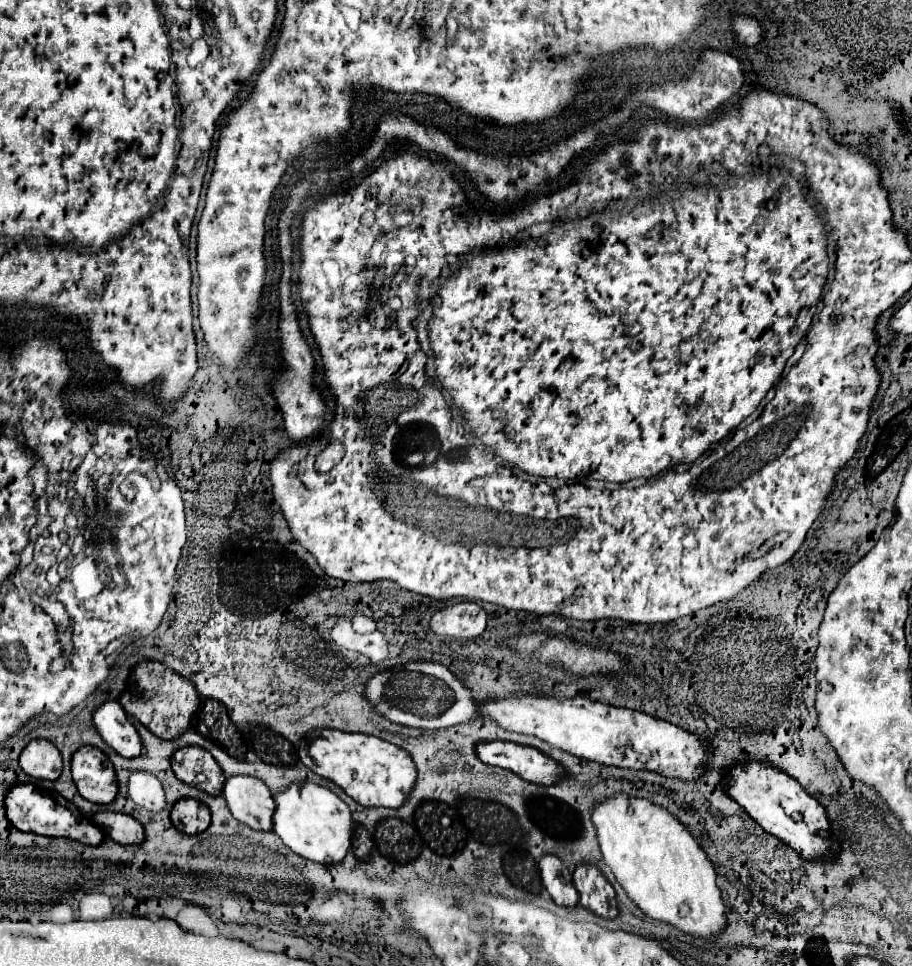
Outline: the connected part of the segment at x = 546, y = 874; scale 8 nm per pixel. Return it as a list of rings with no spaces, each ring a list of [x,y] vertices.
[[[551,853],[543,855],[543,859],[539,861],[539,871],[543,885],[547,887],[549,895],[557,905],[577,905],[579,893],[573,887],[569,869],[563,865],[563,861],[557,855]]]

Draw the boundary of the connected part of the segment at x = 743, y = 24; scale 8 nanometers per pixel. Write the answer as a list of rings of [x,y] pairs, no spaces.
[[[735,17],[735,19],[733,19],[733,31],[735,31],[739,43],[755,45],[755,43],[761,41],[761,31],[763,31],[763,29],[761,29],[759,21],[755,21],[755,19]]]

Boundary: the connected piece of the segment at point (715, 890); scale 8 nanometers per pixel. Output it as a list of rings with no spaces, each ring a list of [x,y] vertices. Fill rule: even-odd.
[[[615,793],[593,807],[591,821],[597,829],[605,863],[611,867],[621,887],[643,909],[645,915],[659,921],[667,921],[695,937],[717,935],[727,925],[721,891],[715,883],[713,863],[709,861],[701,845],[695,841],[691,831],[675,815],[655,803],[649,803],[647,799],[631,797],[627,793]]]

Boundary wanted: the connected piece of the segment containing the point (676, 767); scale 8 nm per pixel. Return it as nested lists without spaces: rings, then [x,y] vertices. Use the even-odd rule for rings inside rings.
[[[411,661],[405,665],[405,669],[419,669],[419,673],[423,675],[435,675],[437,679],[441,679],[445,685],[453,689],[455,703],[449,709],[445,709],[439,717],[417,717],[417,715],[405,713],[389,703],[381,703],[381,673],[377,673],[365,683],[363,697],[379,715],[387,717],[391,723],[397,723],[403,727],[415,727],[415,729],[447,729],[453,725],[481,719],[481,721],[491,721],[497,727],[511,731],[511,733],[537,737],[549,743],[551,747],[563,749],[587,761],[619,765],[619,767],[629,767],[629,769],[659,771],[675,779],[695,779],[705,769],[705,751],[709,743],[703,743],[699,737],[683,731],[681,727],[675,727],[673,723],[655,719],[641,711],[605,705],[589,697],[557,699],[551,695],[539,697],[535,693],[515,693],[507,699],[475,701],[473,691],[449,667],[441,663]],[[627,741],[631,741],[629,751],[627,751]]]

